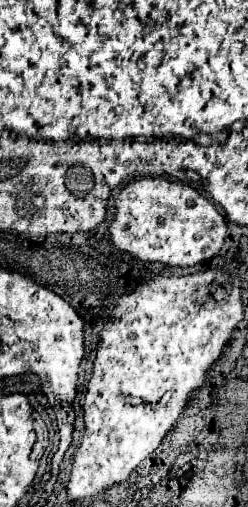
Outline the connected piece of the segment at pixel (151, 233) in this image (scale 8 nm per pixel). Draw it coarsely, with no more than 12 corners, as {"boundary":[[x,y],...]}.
{"boundary":[[139,178],[107,236],[143,262],[195,266],[227,224],[191,186]]}

